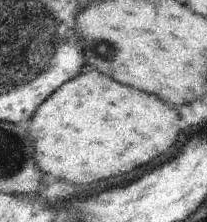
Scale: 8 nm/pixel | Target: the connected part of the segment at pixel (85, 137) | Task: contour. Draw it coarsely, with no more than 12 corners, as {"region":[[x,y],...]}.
{"region":[[100,70],[25,125],[42,172],[126,174],[182,131],[176,108]]}

